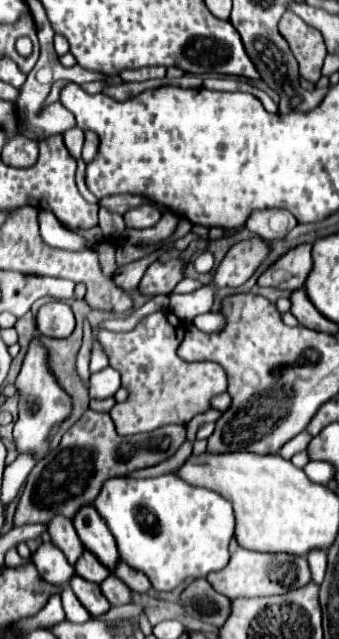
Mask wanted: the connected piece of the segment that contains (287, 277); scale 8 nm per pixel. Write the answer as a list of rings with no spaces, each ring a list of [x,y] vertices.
[[[304,243],[304,245],[298,245],[296,249],[288,251],[286,255],[282,255],[270,269],[266,269],[260,275],[258,285],[276,287],[282,291],[296,291],[296,289],[304,287],[312,267],[314,267],[312,245]]]

